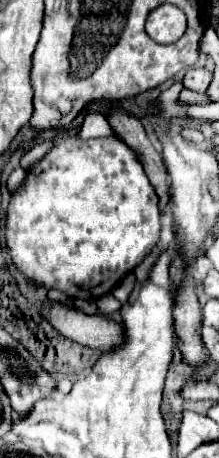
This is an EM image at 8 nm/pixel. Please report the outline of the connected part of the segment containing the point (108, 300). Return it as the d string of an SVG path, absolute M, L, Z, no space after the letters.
M104 295L104 297L100 297L100 299L96 299L96 305L98 305L98 313L102 313L102 315L110 315L110 313L114 313L114 311L118 311L120 309L120 301L116 301L114 299L114 295Z

